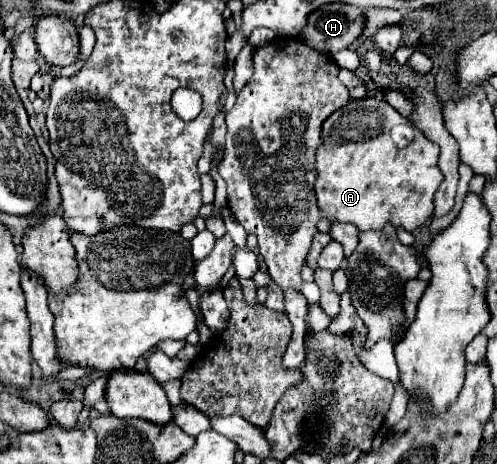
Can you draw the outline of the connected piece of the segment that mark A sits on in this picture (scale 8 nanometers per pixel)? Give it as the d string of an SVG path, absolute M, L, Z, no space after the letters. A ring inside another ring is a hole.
M337 109L325 119L321 127L323 143L315 161L315 193L325 219L355 223L361 231L383 229L385 223L413 231L431 217L433 195L443 181L437 169L439 145L417 129L413 143L399 149L389 135L391 127L399 123L407 123L407 119L395 109ZM369 115L373 115L373 121L365 121Z

